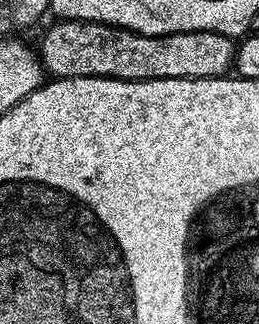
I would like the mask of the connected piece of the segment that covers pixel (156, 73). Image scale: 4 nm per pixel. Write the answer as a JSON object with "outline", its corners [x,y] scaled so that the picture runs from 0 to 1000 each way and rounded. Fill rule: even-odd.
{"outline":[[[290,59],[208,65],[162,108],[162,136],[139,145],[166,210],[212,244],[278,238],[402,238],[479,250],[571,250],[575,244],[838,244],[903,207],[911,133],[884,108],[815,96],[699,96],[676,108],[544,108],[398,71],[328,71]]]}

